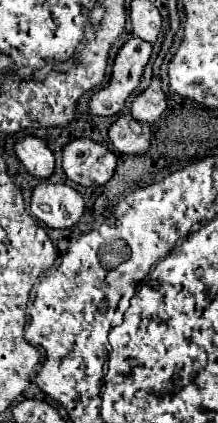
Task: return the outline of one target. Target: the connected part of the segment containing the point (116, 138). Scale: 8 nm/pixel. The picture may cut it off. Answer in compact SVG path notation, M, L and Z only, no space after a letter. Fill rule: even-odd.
M120 115L108 129L108 137L112 141L112 145L120 151L120 153L146 153L148 149L148 139L150 139L150 125L140 123L140 133L136 133L130 127L132 115Z

